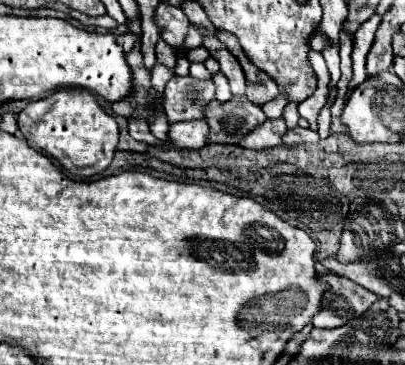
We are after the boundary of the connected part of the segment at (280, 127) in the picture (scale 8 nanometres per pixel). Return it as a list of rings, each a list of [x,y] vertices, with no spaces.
[[[283,118],[265,120],[247,138],[243,138],[241,146],[249,148],[249,150],[265,150],[265,148],[271,148],[271,146],[279,146],[285,132],[287,132],[287,124],[285,124]]]

